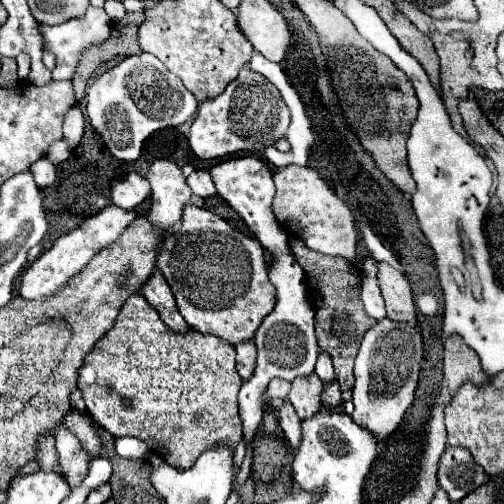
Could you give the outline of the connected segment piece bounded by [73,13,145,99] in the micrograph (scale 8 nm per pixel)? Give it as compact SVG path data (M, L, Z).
M127 13L125 19L111 25L111 37L105 43L87 49L73 77L77 99L83 97L83 89L91 75L97 71L97 67L141 53L137 43L137 29L143 23L143 19L145 19L143 13Z

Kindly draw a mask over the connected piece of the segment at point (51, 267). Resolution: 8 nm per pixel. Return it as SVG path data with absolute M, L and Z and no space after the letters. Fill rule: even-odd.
M107 205L103 211L99 211L97 215L89 217L87 221L83 221L77 229L61 235L53 247L45 253L39 255L37 261L33 261L33 265L29 265L21 277L21 297L25 299L41 299L47 295L55 295L59 293L65 283L75 277L101 249L105 249L107 245L111 245L113 241L119 239L119 235L137 219L137 211L123 211L115 205Z

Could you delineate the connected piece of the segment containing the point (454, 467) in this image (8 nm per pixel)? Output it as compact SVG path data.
M447 447L439 461L437 483L451 501L463 499L485 481L485 471L463 447Z

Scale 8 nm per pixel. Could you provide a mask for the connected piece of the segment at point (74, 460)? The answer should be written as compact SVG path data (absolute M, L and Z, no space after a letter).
M59 425L55 431L55 451L65 481L69 483L69 487L79 487L89 473L91 455L83 449L81 441L75 439L75 435L71 433L71 429L67 429L67 425Z

